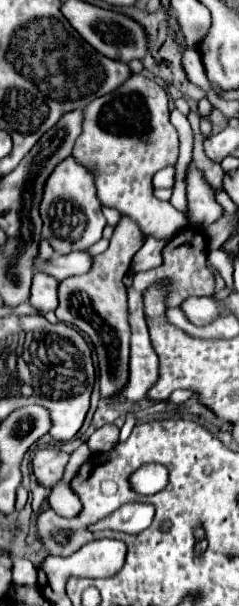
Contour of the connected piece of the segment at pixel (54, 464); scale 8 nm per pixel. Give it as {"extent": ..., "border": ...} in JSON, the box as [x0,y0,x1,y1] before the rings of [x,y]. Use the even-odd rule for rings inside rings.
{"extent":[32,447,70,489],"border":[[[58,447],[42,449],[32,459],[32,473],[36,475],[40,485],[54,489],[64,479],[62,475],[66,471],[68,459],[70,459],[70,455],[62,453]]]}

